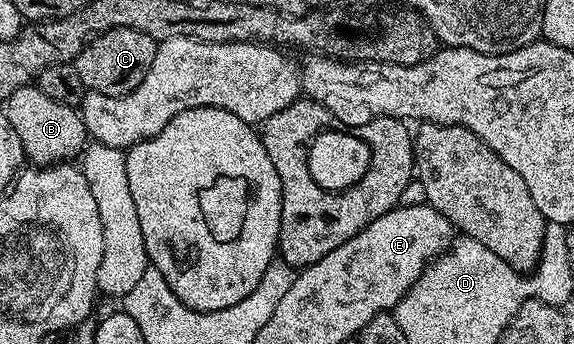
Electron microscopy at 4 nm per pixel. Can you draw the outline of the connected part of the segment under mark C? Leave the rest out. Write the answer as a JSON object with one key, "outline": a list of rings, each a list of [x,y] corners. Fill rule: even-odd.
{"outline":[[[114,28],[108,32],[100,32],[73,61],[77,74],[81,74],[84,89],[110,96],[124,96],[137,90],[145,74],[149,74],[149,66],[153,66],[156,43],[149,34],[141,34],[141,30],[132,28]]]}

